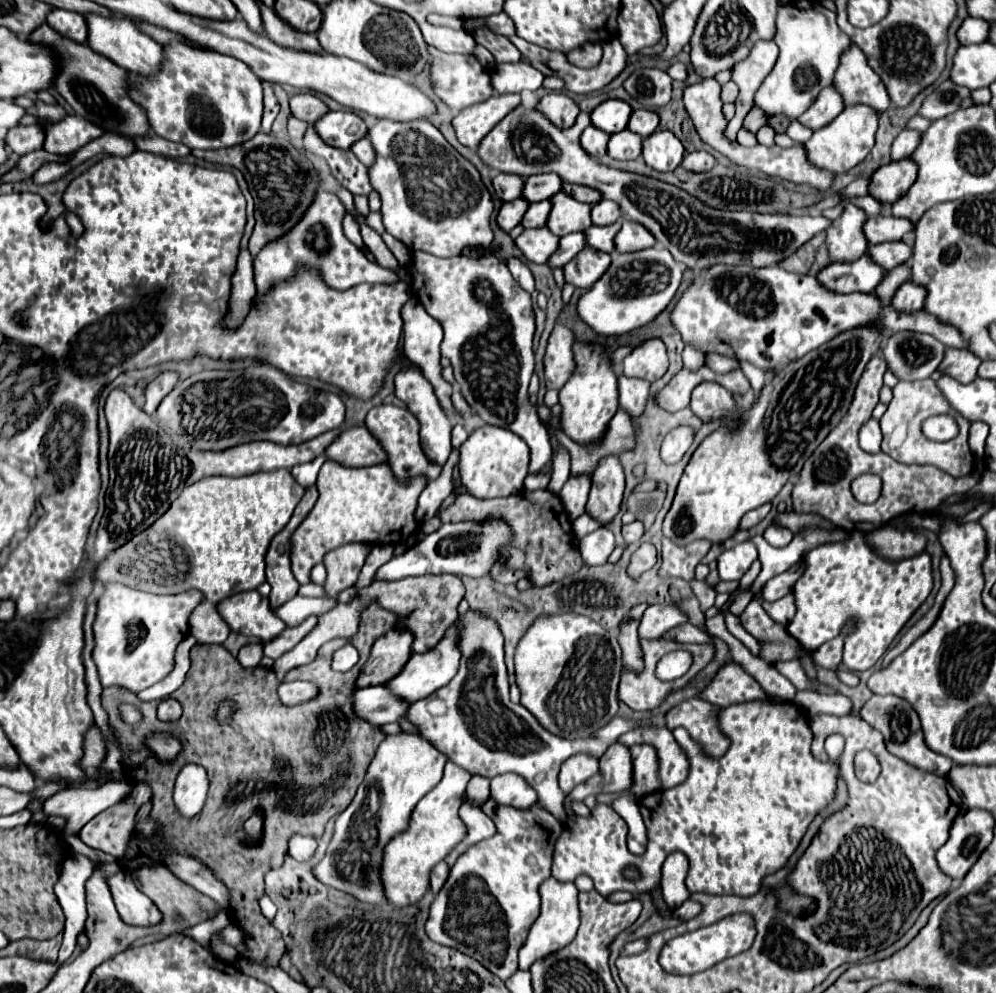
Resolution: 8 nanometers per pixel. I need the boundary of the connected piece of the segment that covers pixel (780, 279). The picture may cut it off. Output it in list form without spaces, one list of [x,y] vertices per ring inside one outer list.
[[[713,265],[701,271],[699,281],[693,281],[677,301],[675,309],[671,311],[671,323],[681,335],[683,343],[693,345],[695,349],[707,353],[719,353],[731,359],[747,361],[763,371],[781,369],[791,361],[801,359],[801,355],[809,353],[811,349],[821,347],[827,343],[827,339],[833,339],[833,335],[867,323],[883,323],[883,329],[887,331],[925,331],[931,333],[935,339],[939,339],[943,345],[949,347],[965,347],[965,341],[961,341],[961,335],[955,327],[939,323],[933,315],[921,311],[915,311],[913,315],[901,315],[893,311],[893,307],[883,307],[875,295],[867,293],[849,293],[849,295],[837,295],[825,291],[825,287],[819,285],[819,281],[811,275],[799,275],[789,273],[777,265],[771,267],[753,267],[753,265]]]

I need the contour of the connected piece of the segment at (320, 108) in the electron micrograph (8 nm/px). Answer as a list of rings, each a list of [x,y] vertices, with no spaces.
[[[313,93],[293,95],[289,101],[289,109],[291,109],[293,117],[307,121],[309,125],[313,125],[317,119],[321,119],[321,115],[325,115],[329,111],[327,105],[321,99],[317,99]]]

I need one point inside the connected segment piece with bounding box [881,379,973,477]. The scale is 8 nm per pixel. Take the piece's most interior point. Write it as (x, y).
(912, 402)

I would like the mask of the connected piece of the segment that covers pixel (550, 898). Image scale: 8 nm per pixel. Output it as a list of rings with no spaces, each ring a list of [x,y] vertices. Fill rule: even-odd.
[[[549,877],[539,885],[541,895],[541,915],[537,917],[537,923],[533,923],[527,941],[523,943],[519,951],[519,969],[527,971],[531,963],[537,959],[549,955],[551,951],[559,951],[561,947],[569,945],[579,929],[579,909],[577,909],[577,887],[573,883],[559,883],[557,879]]]

